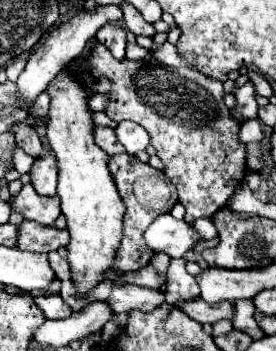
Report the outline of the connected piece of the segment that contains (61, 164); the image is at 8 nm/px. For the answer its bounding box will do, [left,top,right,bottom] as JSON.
[45,65,125,297]

